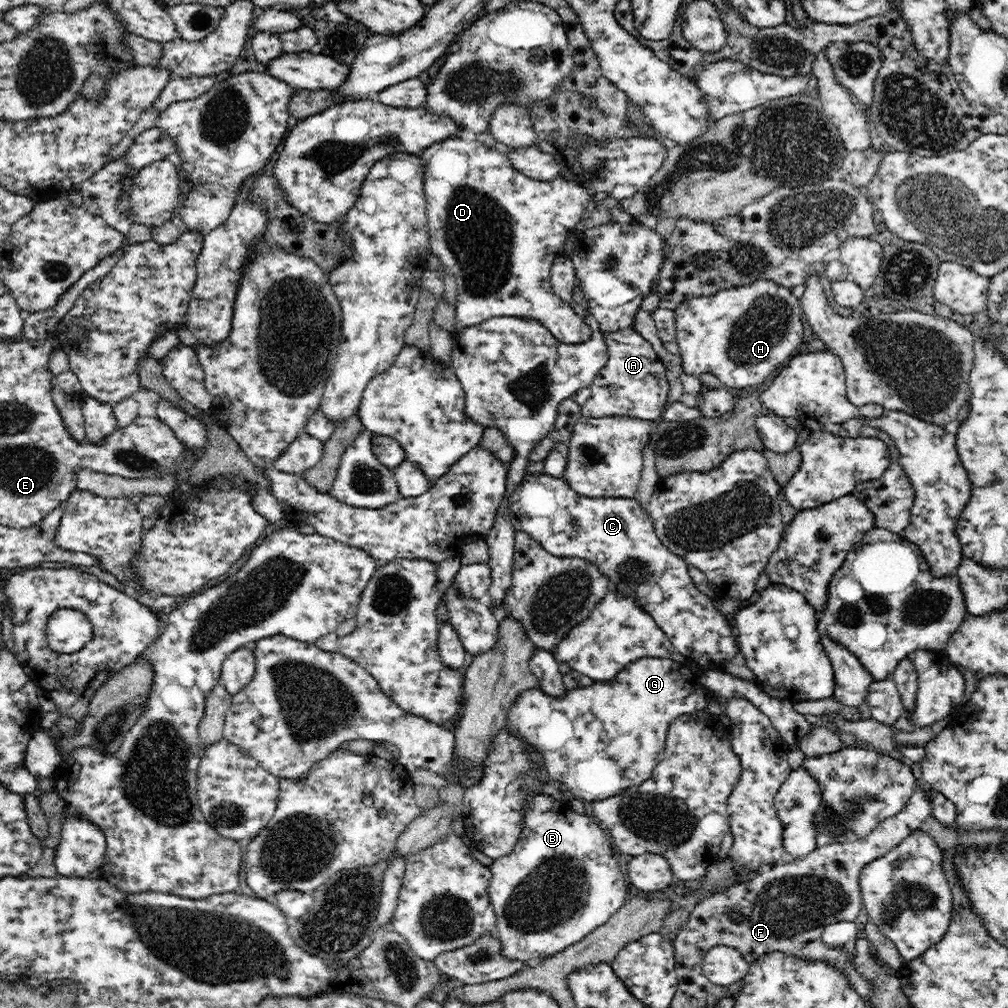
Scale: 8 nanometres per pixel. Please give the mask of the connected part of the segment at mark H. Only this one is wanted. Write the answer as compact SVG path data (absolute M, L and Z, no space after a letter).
M757 279L748 286L726 287L712 295L688 295L673 310L673 320L683 372L697 377L710 372L731 391L756 387L772 372L780 371L795 356L794 352L802 342L802 334L806 334L806 322L802 322L805 320L802 302L798 302L787 287L780 286L771 279Z

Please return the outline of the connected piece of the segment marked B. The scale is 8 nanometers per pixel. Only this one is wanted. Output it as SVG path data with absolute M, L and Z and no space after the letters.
M534 791L527 796L520 838L512 851L489 866L492 878L488 895L496 914L494 932L502 939L507 958L536 963L555 956L603 926L624 906L632 892L624 885L624 874L608 835L594 818L574 812L567 802L552 798L546 791Z

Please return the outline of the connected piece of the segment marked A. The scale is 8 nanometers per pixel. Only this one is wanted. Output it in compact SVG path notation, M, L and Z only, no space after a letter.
M635 326L604 334L609 357L589 383L592 396L582 406L581 415L584 417L634 415L636 419L660 420L670 392L666 365L656 354L652 344L636 332Z

